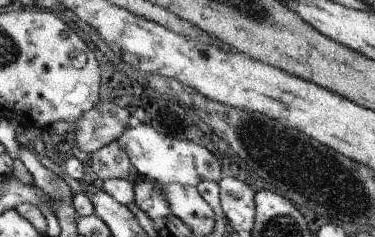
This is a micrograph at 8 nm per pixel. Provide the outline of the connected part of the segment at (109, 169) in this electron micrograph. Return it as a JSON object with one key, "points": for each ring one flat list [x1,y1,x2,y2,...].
{"points":[[116,141,93,153,91,162,93,172,101,181,123,178,136,182,134,179,135,169,131,165,125,150,122,150]]}

